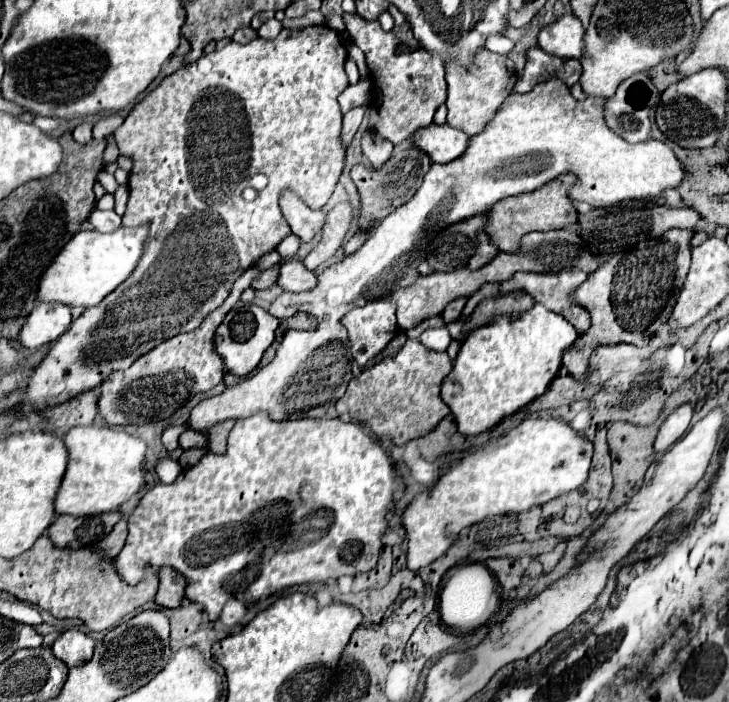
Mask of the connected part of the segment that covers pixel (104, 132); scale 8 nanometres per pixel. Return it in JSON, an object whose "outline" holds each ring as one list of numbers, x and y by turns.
{"outline":[[117,114,101,119,93,127,93,138,106,138,113,131,115,131,123,122,124,118]]}

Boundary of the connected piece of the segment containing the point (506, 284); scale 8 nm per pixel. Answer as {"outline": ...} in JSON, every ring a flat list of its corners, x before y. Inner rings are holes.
{"outline":[[520,271,520,273,516,273,512,279,508,279,508,281,502,281,502,283,488,283,488,285,482,285,470,299,468,299,468,303,466,303,466,313,462,315,462,317,468,317,472,311,474,311,474,307,482,301,482,299,486,299,486,297,494,297,494,295,498,295,498,293,510,293,510,291,526,291,536,303,542,303,542,305,546,305,550,311,554,311,554,313,560,313,562,317,566,317,566,321,570,321,574,327,576,327,576,331,582,335,582,333,586,333,588,329,590,329,590,313,582,307,582,305,578,305,576,301,574,301,574,291,586,281,586,277,588,275,582,275,582,271,568,271,568,273,560,273,560,275,542,275,542,273,526,273,526,271]]}

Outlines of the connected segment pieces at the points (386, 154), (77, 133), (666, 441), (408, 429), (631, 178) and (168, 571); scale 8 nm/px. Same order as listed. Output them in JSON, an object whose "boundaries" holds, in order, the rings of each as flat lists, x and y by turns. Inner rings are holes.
{"boundaries":[[[362,137,362,153,372,163,372,167,378,169,390,159,392,143,384,143,384,139,366,139,366,137]],[[90,123,78,125,72,135,74,135,74,139,76,139,78,143,88,143,88,141,92,141,92,125,90,125]],[[682,405,678,407,668,419,666,423,660,427,656,443,654,443,654,451,662,453,666,451,672,443,676,443,690,427,690,419,692,419,692,407,690,405]],[[408,339,398,355,376,363,350,381,346,395,338,401,338,411,368,423,380,441,404,445,432,431,450,413,440,397,442,381,450,371,452,361,446,351,428,351,418,339]],[[550,79,550,81,546,81,546,83,538,85,538,87,534,87,530,93,512,93,510,99,506,99,506,103,502,103,502,107,498,109,496,119,492,119,492,121,488,123,486,131,482,131,482,133,470,137,470,147,468,147,466,155,462,155,462,159,454,159,454,163,448,163,448,165,432,165,430,171,424,175,422,187,414,193,414,197,412,197,408,203,396,207,388,217,384,217,384,219,380,221,380,225,374,229,374,233,366,239,366,243,364,243,358,251,354,251,352,255,348,255,348,257,342,259,340,263,336,263,336,265,328,267,326,271,322,271,322,273,318,275,318,285,316,285,314,289,310,289,310,291,306,291,306,293,282,293,282,295,272,303,272,307,270,307,268,311,270,311,274,317,286,319,286,317,292,317,294,313,304,311,304,313,310,313,310,315,316,317,318,326,314,331,296,331,296,333,284,335,284,341,282,341,282,345,278,347,276,357,272,359,272,363,268,363,266,367,262,367,254,377,250,377,250,379,246,379,246,381,242,381,242,383,238,383,238,385,234,385,234,387,228,387,222,395,214,395,214,397,202,399,202,401,192,409,192,415,190,415,190,419,188,419,190,427,196,429,196,431,206,431,208,427,214,427,216,423,222,423,222,421,226,421,226,419,242,419,242,417,250,417,250,415,260,413,260,411,270,413,274,419,322,417,322,415,328,411,328,407,334,405,334,403,344,395,346,385,348,385,348,381,352,379,350,367,352,367,352,361,354,361,354,359,352,359,352,351,350,351,350,345,348,345,346,327,342,325,342,317,344,317,348,311,352,311,354,307,362,307,362,305,366,305,366,303,372,303,372,301,378,301,378,299,386,299,386,297,390,297,394,291,404,289,404,287,410,287,410,285,420,277,420,273,418,273,418,263,426,261,426,253,428,253,430,241,432,241,444,227,448,227,448,225,452,225,452,223,458,223,458,221,464,221,464,219,468,219,468,217,486,213,486,211,490,211,498,201,502,201,502,199,506,199,506,197,514,197,514,195,522,195,522,193,532,193,532,191,544,187,548,181,552,181,552,179,556,179,556,177,560,177,560,175,564,175,564,173,574,173,576,179,578,179,578,183,570,189,570,197,574,199,574,207,577,203,587,203,593,207,591,210,593,211,598,208,610,207,610,205,618,205,618,203,630,201,630,199,656,199,656,197,662,197,662,193,664,193,666,189,676,189,676,187,682,183,682,179,684,179,684,175,686,175,686,169,684,169,684,163,674,155,674,151,672,151,664,141,648,139,648,141,642,141,642,143,636,143,636,145,626,143,622,137,618,137,618,135,606,125,606,121,604,121,604,99,586,97,586,101,576,101,576,99,572,97,570,89,566,87,566,83,560,81,560,79]],[[162,567,156,603,168,609,176,609,184,599,184,591,186,591,186,579,172,567]]]}

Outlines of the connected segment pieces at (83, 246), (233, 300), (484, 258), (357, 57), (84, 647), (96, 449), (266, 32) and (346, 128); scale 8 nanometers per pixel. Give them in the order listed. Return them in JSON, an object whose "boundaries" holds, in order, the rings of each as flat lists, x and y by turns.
{"boundaries":[[[120,227,112,233,80,231,62,247,58,259,50,265,50,271,42,275,38,289,38,301,60,301,68,307,94,307,106,295,110,295,120,283,124,283,140,263,150,237,150,227]],[[258,267,246,271,246,275,242,275,242,279,234,283,226,303,218,307,218,311,210,313,210,317,200,327,160,343,146,355,138,357,132,363,132,367,128,367,126,371,110,375,110,379,102,383,102,397,98,401,98,411,106,419,106,423,146,425,150,421,162,421,168,419,176,409,180,409,192,395,206,393,212,387,216,387,224,377,224,367,222,367,222,359,218,359,218,353,214,351,214,343,212,343,214,329,222,323,224,315,238,303,242,291,250,287,252,279,256,279,260,273,262,269]],[[486,233,478,235,478,243,480,243,480,247,478,247,476,255,470,259,468,269,480,269,496,257,496,245,490,241,490,237]],[[354,43,348,47,348,57,358,65,358,69,360,69,360,73,362,73,362,75,368,75,368,67,366,67,364,55,362,55,362,51,360,51]],[[68,629,54,641,52,651,68,667,78,667,78,665,84,665,86,661,92,659,94,639,78,629]],[[88,425,70,429,64,443,70,453,70,463,54,501,58,515,96,515,118,511,122,503,142,489,146,473,146,441,110,427]],[[270,19,270,21,266,21,266,23,260,25,260,29,258,29,258,37,274,39,274,37,280,33,280,29,282,29,282,23,276,21,276,19]],[[356,107,356,109,350,109,344,115,344,119,342,119,342,133,340,133,340,143,342,143,344,149,348,149,354,133,358,131,364,113,366,113,366,107]]]}

